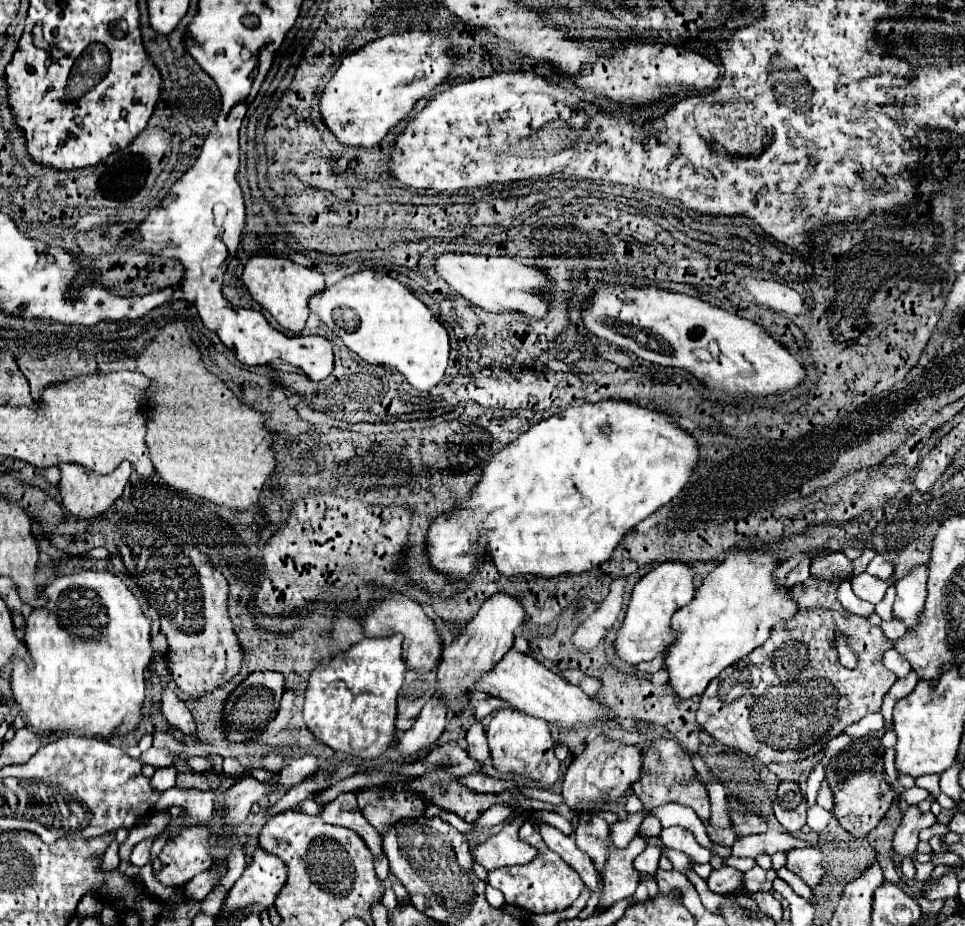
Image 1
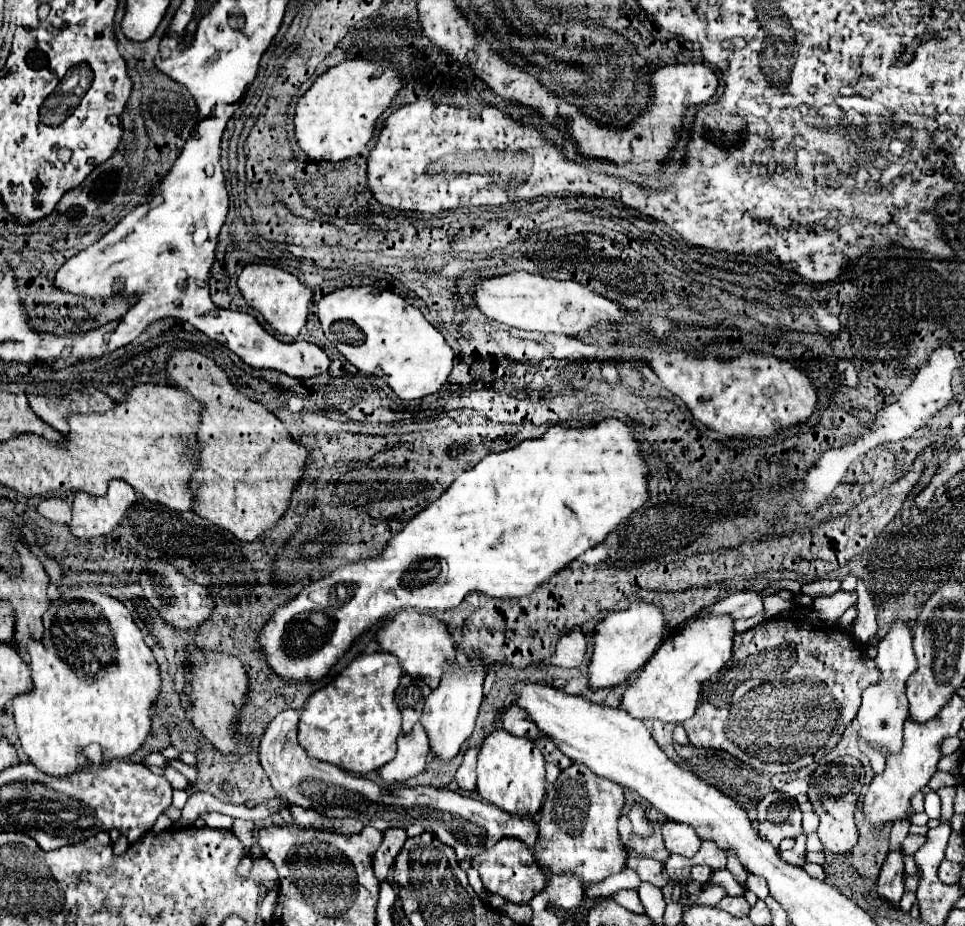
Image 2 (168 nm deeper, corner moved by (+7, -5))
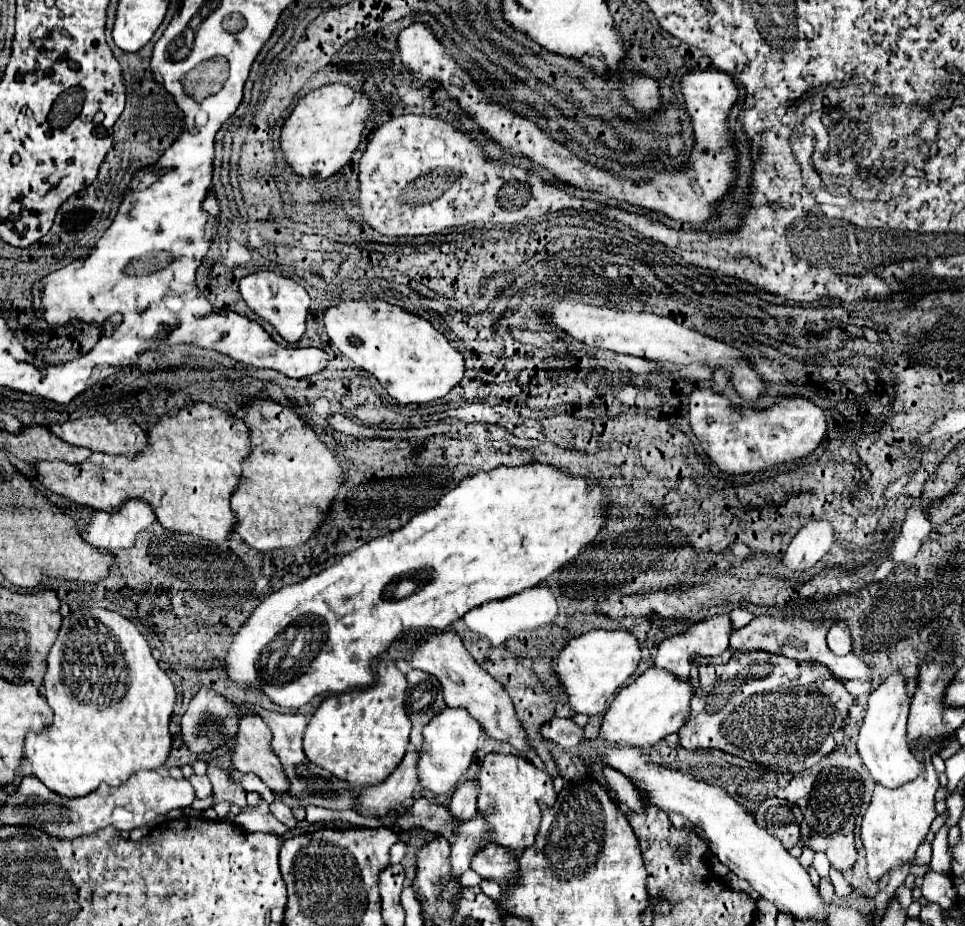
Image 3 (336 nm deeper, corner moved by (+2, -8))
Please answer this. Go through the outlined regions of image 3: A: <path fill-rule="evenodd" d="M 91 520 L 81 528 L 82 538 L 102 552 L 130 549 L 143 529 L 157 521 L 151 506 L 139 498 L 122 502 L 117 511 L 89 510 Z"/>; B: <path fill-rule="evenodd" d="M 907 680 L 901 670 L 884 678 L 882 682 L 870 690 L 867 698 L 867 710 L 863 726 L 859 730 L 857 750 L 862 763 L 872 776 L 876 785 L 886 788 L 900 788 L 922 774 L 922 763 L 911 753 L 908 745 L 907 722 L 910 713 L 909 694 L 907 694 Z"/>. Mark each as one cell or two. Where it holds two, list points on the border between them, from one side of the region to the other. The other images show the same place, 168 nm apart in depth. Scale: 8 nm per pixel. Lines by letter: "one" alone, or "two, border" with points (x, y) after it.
A: one
B: one

